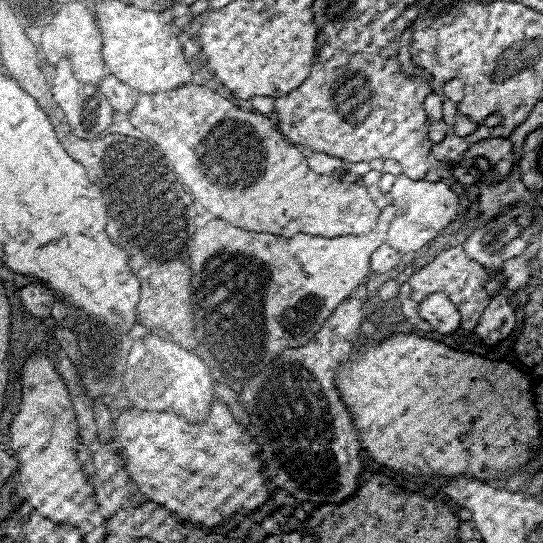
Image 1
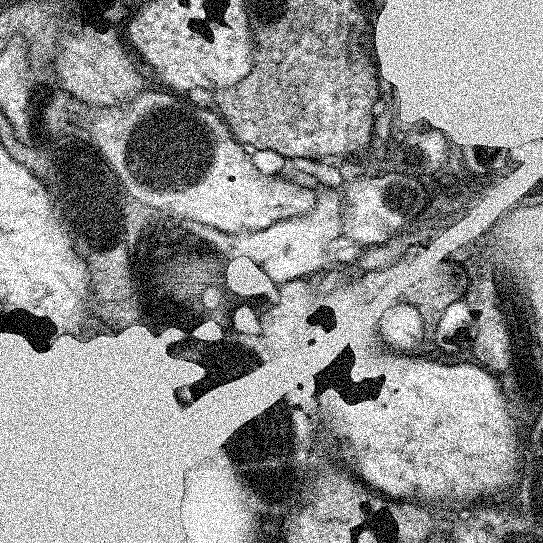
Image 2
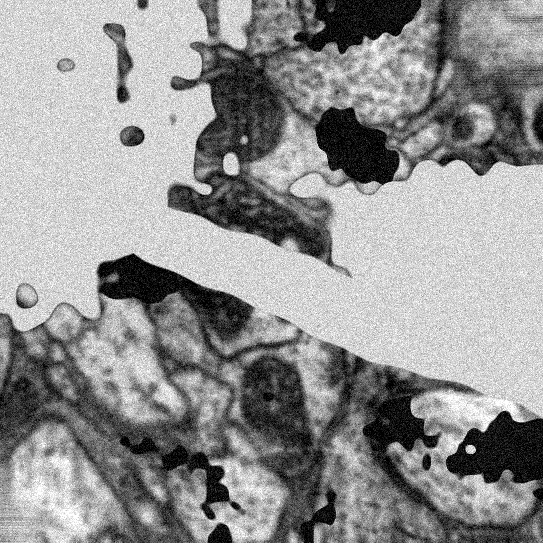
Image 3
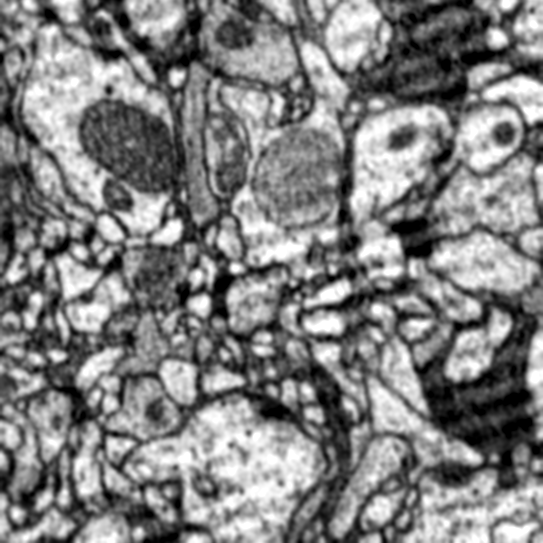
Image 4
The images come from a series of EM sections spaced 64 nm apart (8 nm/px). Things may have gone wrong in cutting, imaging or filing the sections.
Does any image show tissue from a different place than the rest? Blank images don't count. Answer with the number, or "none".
4

